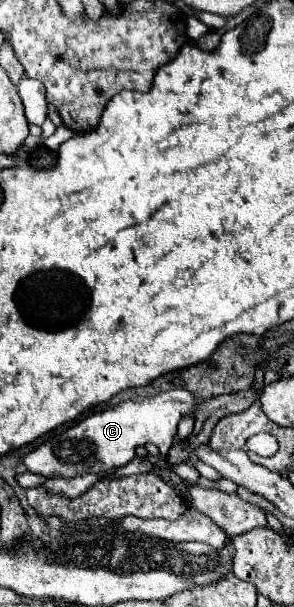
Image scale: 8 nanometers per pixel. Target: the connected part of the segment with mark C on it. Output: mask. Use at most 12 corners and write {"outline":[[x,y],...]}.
{"outline":[[174,388],[94,412],[22,462],[46,478],[164,456],[196,396]]}

